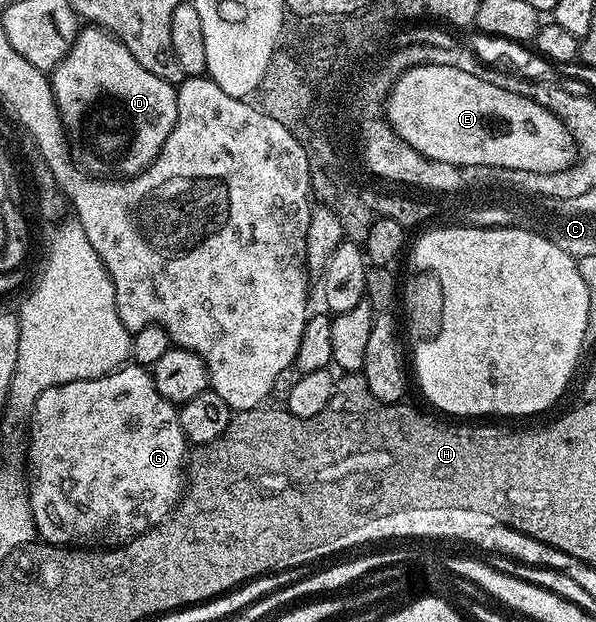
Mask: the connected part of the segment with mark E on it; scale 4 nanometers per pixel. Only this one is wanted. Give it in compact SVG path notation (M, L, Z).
M421 64L396 78L385 99L385 119L413 149L449 165L497 166L543 175L565 171L576 162L574 137L552 111L449 65Z

